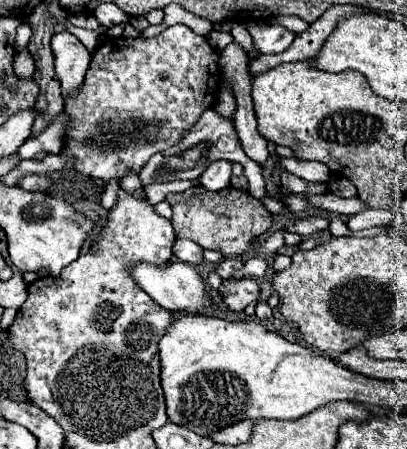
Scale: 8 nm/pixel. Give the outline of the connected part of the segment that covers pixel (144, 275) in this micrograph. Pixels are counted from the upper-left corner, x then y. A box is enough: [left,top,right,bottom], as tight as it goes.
[130,261,212,315]

